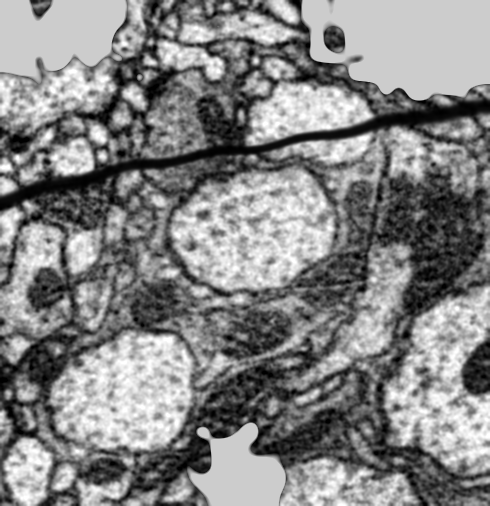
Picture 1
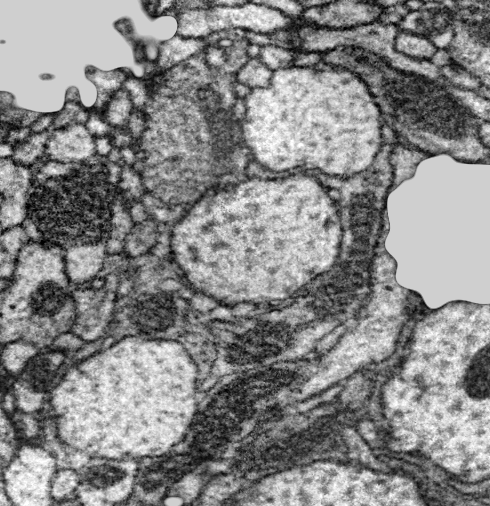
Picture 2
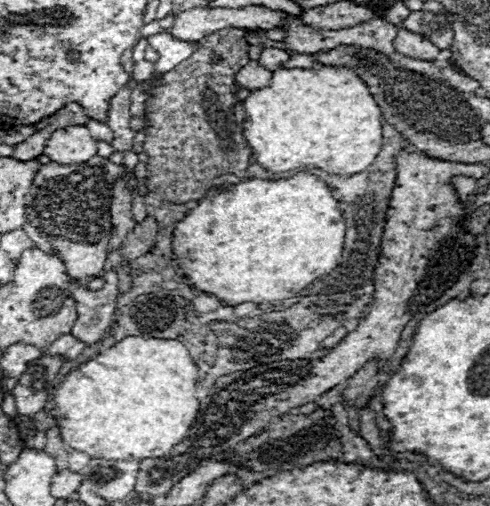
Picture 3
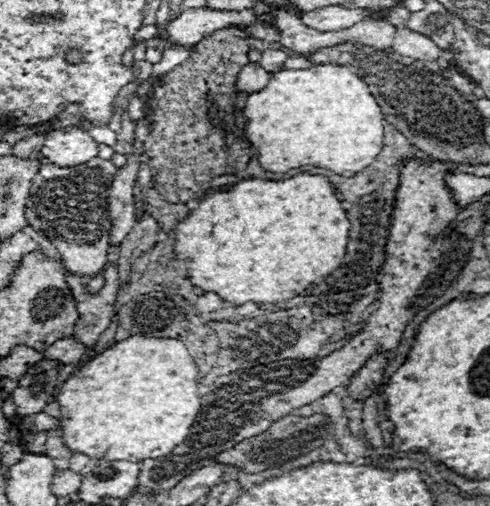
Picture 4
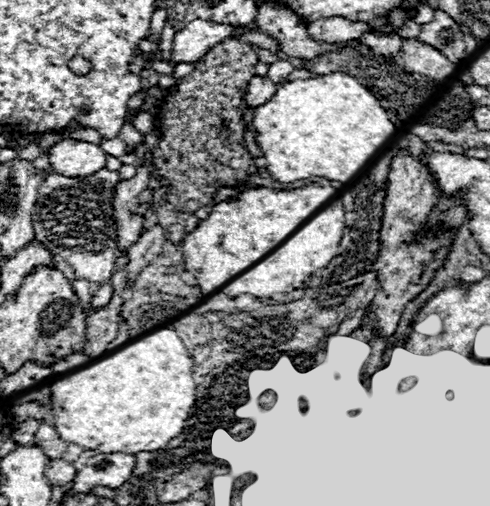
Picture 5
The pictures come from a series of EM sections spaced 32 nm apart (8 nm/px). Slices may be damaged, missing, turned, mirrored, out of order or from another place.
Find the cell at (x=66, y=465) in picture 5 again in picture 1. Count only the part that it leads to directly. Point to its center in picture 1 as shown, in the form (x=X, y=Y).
(x=64, y=476)

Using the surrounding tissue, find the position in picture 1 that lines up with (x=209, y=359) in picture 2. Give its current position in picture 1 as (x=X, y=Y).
(x=208, y=350)

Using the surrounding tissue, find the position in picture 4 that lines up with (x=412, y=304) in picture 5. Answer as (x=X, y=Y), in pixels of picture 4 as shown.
(x=420, y=315)

